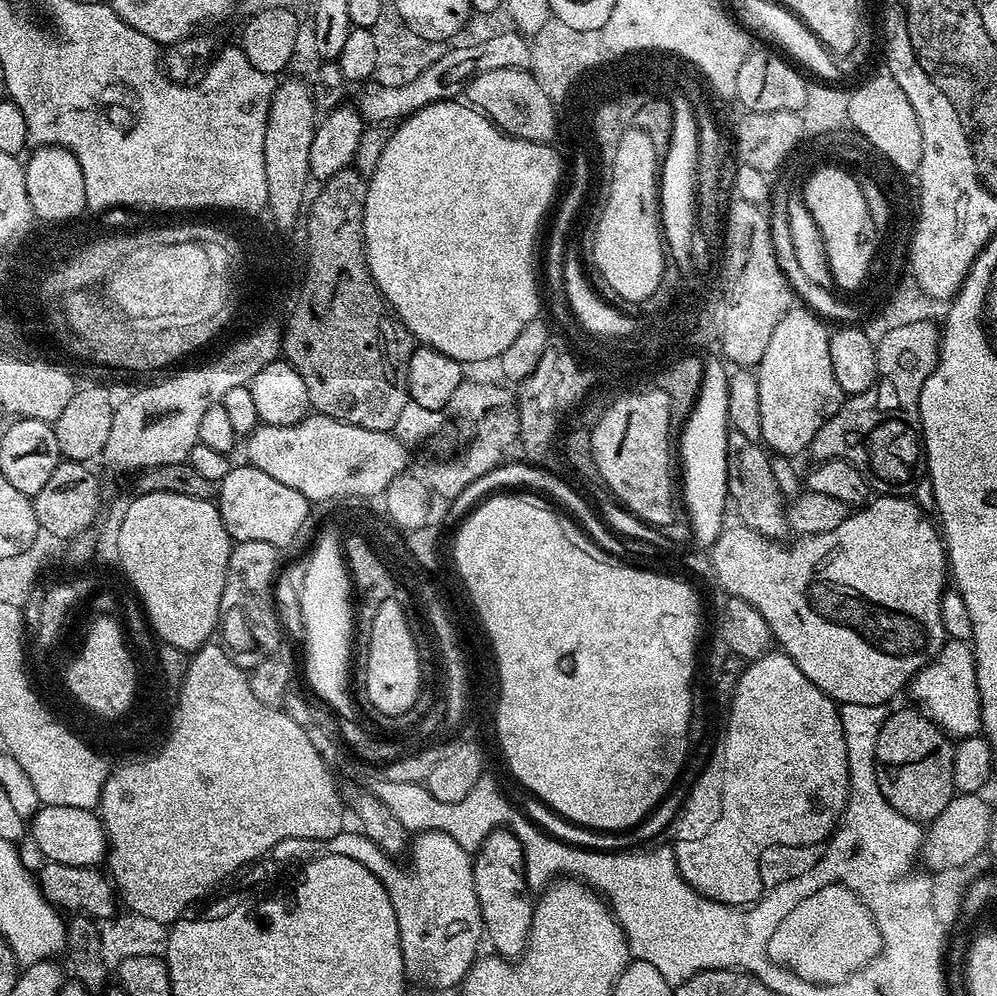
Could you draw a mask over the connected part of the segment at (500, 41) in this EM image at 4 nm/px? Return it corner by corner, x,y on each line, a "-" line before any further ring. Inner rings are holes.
498,30
493,36
488,36
469,48
449,47
436,62
429,68
422,69
406,86
397,88
377,82
369,83
365,87
369,88
360,96
359,114
368,124
388,126
411,116
428,104
436,104
439,100
456,100
459,92
461,95
467,89
468,83
478,74
486,74
486,70
510,70
515,64
532,65
529,48
531,47
522,44
516,36
509,36
504,30

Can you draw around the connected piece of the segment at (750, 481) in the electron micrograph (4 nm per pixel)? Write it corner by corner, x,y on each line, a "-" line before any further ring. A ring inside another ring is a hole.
729,431
726,442
728,451
728,499
731,507
736,507
736,516
741,525
763,536
784,538
789,535
788,514
784,495
774,482
774,473
768,465
769,453
757,441
746,438
743,434
-
764,451
764,452
763,452

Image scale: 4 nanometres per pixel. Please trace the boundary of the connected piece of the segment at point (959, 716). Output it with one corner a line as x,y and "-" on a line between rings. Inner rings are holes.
947,639
942,650
926,667
920,668
913,677
910,693
927,714
941,729
954,738
964,739
975,736
981,731
976,722
981,721
981,700
977,688
977,668
971,645
967,641

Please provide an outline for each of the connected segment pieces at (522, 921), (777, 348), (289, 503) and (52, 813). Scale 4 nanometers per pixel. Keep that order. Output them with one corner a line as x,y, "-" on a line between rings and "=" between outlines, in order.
507,830
492,831
475,849
472,869
487,943
492,943
496,947
493,949
505,958
519,958
528,944
534,896
524,873
524,851
516,835
=
794,306
774,326
774,334
766,345
766,354
762,354
760,363
755,369
758,378
758,402
762,402
762,434
760,440
773,453
796,458
800,451
811,445
814,434
829,420
846,399
845,392
840,389
834,378
834,370
830,366
830,335
824,329
825,321
815,312
804,306
=
234,466
218,484
220,517
233,541
270,542
277,546
288,544
304,528
310,503
298,490
270,478
251,466
=
43,805
31,813
30,840
31,836
43,859
53,864
94,868
105,859
108,851
104,821
90,808

